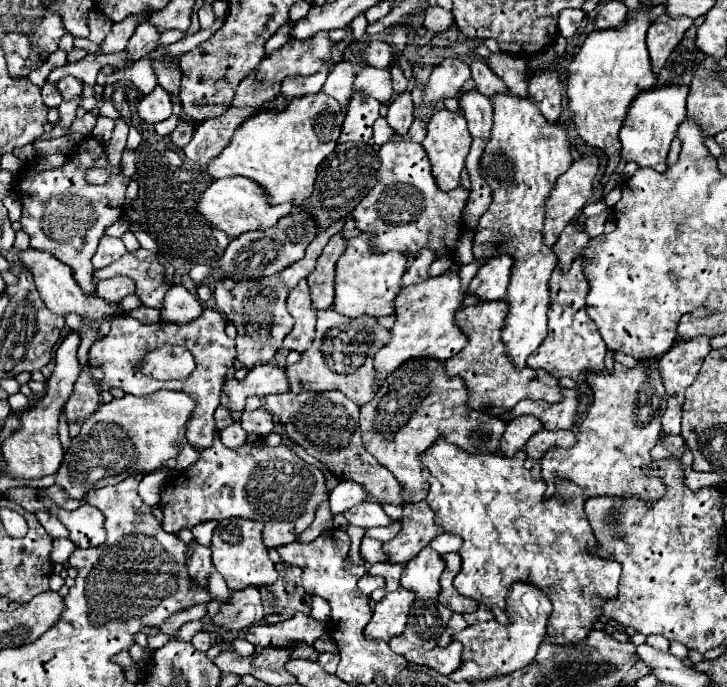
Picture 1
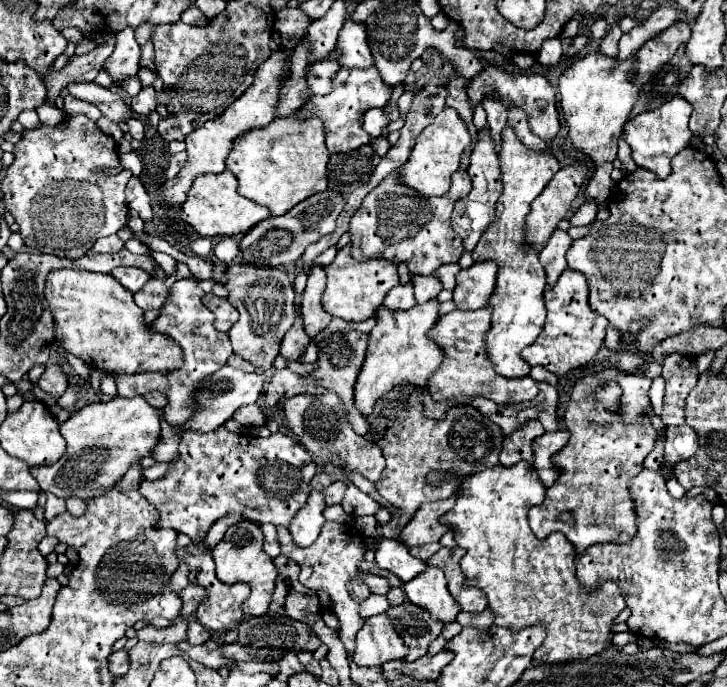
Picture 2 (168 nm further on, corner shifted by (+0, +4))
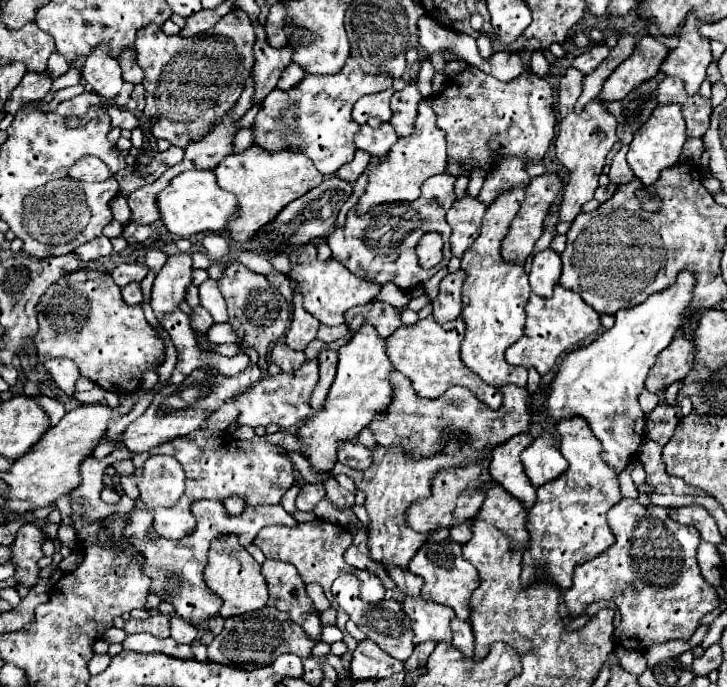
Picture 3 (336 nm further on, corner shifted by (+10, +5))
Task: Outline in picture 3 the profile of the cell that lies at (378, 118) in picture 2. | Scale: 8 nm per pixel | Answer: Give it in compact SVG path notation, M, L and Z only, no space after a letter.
M388 88L384 92L362 96L354 106L354 112L352 112L354 118L360 124L366 124L368 118L380 118L382 122L388 122L392 118L392 110L390 110L392 94L394 94L394 90Z

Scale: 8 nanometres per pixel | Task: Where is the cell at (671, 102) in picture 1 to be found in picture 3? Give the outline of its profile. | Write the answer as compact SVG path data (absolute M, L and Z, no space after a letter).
M668 104L668 106L658 106L650 120L636 132L630 150L628 150L628 164L632 168L632 172L636 174L636 178L642 182L642 186L652 186L662 170L676 166L682 146L686 142L686 126L684 126L684 118L680 112L678 104Z

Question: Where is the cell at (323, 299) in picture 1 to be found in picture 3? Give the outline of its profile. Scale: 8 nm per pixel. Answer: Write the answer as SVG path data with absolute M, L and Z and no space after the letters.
M294 294L294 318L286 334L286 344L292 350L304 352L308 342L316 338L318 328L320 328L320 322L312 314L308 314L302 306L302 294Z

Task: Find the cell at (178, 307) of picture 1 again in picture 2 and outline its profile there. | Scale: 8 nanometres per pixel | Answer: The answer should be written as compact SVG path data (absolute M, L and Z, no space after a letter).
M150 279L140 291L134 293L134 301L138 307L142 307L144 311L150 309L162 309L164 303L168 299L168 287L160 281L160 279Z

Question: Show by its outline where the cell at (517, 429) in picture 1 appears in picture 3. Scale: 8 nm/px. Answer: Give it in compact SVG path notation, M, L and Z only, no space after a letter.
M518 434L510 438L504 444L498 444L492 450L492 460L490 460L490 476L494 484L500 484L506 488L508 494L512 494L516 500L524 504L524 510L530 512L530 506L534 506L534 492L536 488L530 486L526 472L520 462L520 454L526 446L530 446L534 438L530 434Z

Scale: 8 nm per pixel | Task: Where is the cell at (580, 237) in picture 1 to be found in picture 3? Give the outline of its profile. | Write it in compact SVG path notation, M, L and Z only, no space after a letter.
M552 250L538 252L532 260L532 272L530 272L532 292L542 298L552 298L552 290L558 284L560 274L562 274L560 256Z

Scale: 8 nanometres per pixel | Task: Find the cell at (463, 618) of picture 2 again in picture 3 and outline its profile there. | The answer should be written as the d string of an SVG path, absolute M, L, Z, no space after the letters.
M454 618L450 625L452 634L454 634L452 646L456 646L456 650L466 654L466 658L472 658L474 656L475 638L471 625L468 622L458 620L458 618Z

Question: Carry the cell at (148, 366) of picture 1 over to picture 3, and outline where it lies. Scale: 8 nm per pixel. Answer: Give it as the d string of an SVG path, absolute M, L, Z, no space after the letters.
M76 270L72 274L66 274L62 280L54 282L54 286L50 286L38 302L38 324L40 326L38 334L34 336L34 344L40 362L46 362L50 358L70 358L78 364L82 376L118 396L130 396L138 392L142 374L146 370L156 370L166 356L164 340L158 334L156 326L148 324L142 304L128 306L122 300L120 288L104 270Z

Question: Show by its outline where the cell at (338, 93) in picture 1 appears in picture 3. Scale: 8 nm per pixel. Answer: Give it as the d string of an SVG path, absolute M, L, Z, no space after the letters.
M290 64L290 66L286 66L286 70L282 70L282 78L278 80L276 86L278 86L280 90L288 90L288 88L296 86L304 76L306 76L306 72L304 72L300 66Z

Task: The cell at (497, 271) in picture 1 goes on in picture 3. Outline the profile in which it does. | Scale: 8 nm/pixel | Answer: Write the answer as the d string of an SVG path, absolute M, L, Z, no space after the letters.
M458 270L454 274L446 274L440 282L440 292L436 300L432 302L432 316L438 324L456 320L462 312L462 284L464 284L464 272Z

